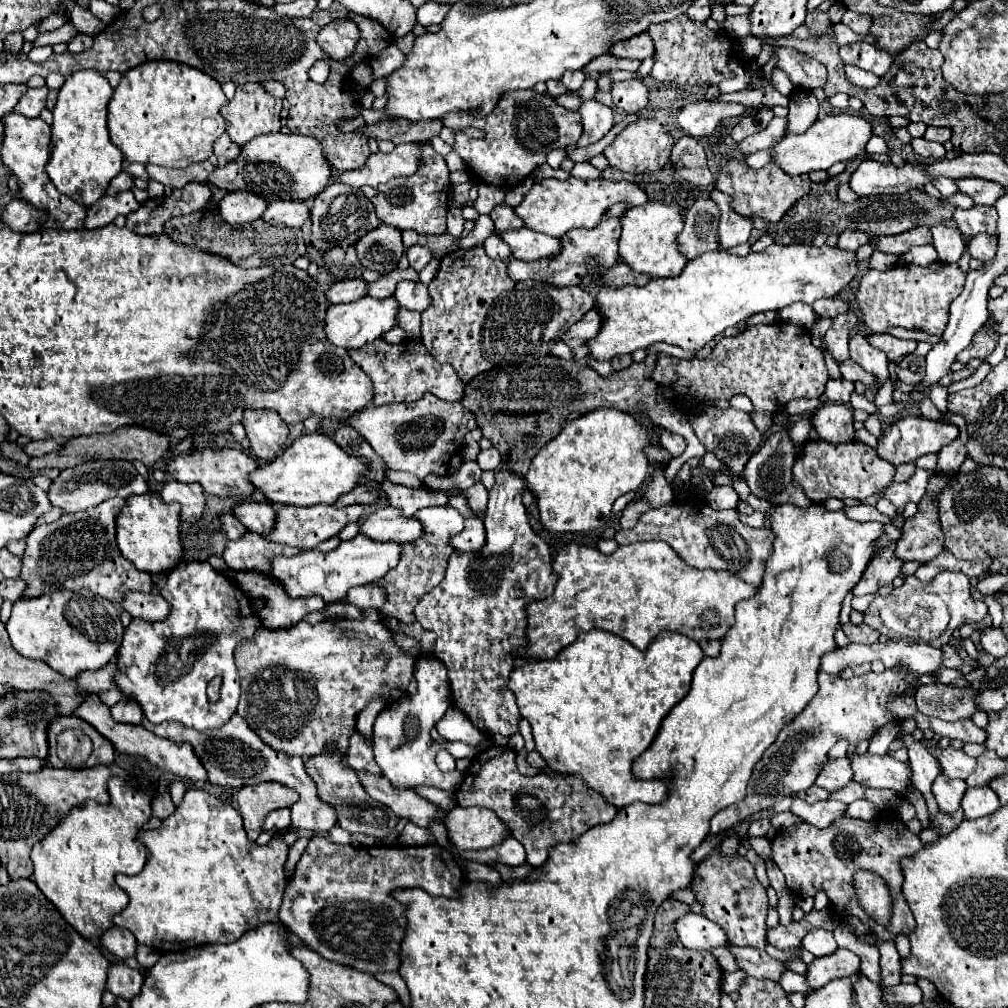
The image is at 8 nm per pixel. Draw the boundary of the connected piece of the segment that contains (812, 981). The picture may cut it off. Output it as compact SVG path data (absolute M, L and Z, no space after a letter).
M837 949L831 955L825 957L815 957L815 961L809 965L807 971L807 981L813 989L821 989L829 981L837 977L851 977L859 973L861 959L849 949Z

